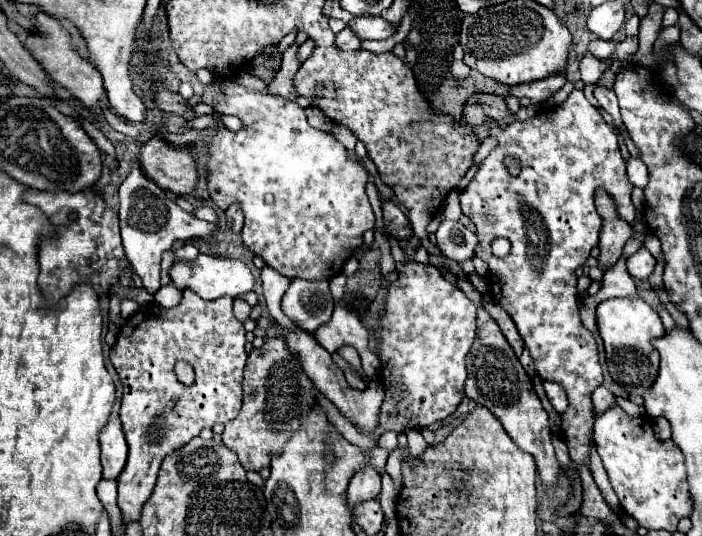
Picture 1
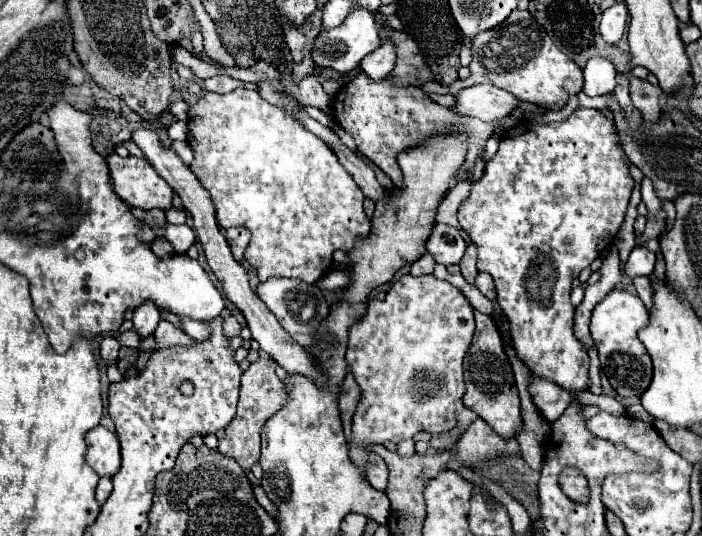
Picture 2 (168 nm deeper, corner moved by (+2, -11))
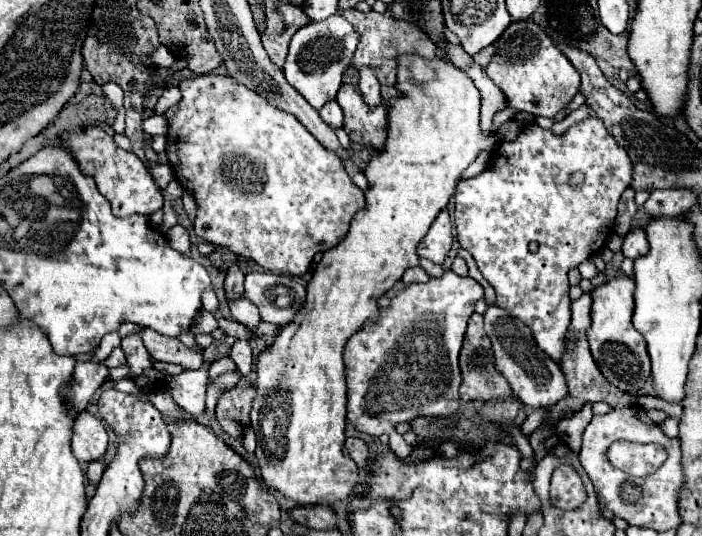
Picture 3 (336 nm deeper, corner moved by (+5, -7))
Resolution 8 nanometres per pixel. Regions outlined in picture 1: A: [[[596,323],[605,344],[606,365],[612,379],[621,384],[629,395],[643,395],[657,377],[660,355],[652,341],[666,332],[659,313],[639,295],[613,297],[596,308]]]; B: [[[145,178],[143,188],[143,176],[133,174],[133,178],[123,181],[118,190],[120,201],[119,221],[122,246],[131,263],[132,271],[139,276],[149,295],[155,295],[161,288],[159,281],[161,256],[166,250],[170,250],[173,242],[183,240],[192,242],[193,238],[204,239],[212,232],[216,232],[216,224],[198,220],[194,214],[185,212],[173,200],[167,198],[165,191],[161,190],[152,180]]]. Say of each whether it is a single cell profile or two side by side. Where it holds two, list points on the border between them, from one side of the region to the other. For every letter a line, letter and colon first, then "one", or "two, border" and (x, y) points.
A: one
B: one

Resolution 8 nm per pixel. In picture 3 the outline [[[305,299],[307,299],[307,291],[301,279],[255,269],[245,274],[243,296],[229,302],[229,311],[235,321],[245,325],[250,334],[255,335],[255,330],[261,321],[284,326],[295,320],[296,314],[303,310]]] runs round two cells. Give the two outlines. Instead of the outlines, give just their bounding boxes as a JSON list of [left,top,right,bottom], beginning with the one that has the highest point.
[[243,269,307,326],[229,296,261,335]]

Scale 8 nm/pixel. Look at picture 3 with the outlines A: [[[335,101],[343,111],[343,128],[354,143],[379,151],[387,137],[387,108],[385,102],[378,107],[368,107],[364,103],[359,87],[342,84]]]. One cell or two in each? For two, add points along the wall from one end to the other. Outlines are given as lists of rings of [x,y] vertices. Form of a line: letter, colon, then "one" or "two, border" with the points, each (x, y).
A: one

